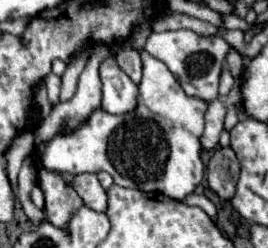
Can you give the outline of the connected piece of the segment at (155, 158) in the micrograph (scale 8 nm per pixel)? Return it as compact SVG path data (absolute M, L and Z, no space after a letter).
M138 50L144 72L138 84L136 108L128 114L108 114L96 108L78 128L62 126L48 142L36 144L40 162L46 170L58 174L108 172L118 186L138 188L144 192L162 192L168 198L182 200L204 178L200 160L200 136L204 130L204 112L208 102L184 96L180 84L168 66L152 58L146 50Z

